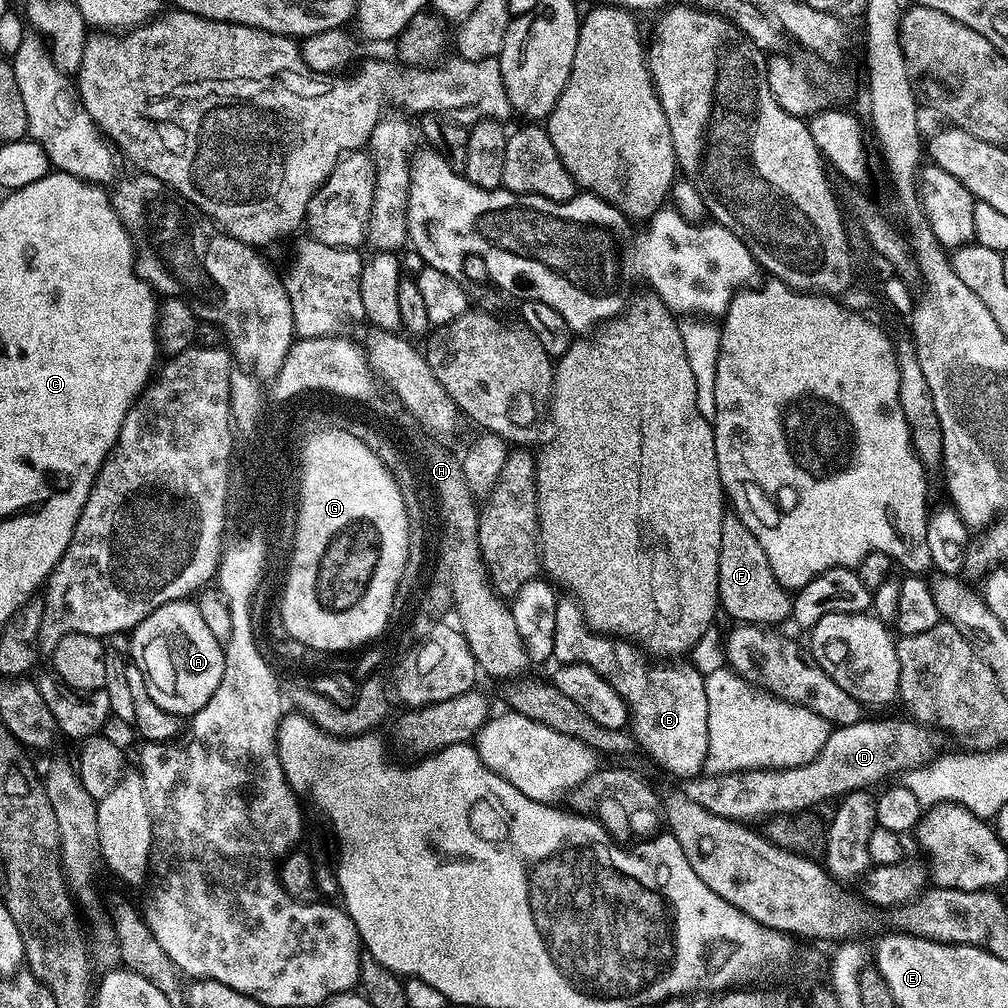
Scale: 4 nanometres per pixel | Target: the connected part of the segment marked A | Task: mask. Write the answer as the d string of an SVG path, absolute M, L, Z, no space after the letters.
M185 598L158 606L132 629L130 639L131 663L136 664L144 675L150 698L154 698L162 710L181 718L191 718L210 702L214 690L218 690L218 682L222 682L224 645L210 634L199 603Z

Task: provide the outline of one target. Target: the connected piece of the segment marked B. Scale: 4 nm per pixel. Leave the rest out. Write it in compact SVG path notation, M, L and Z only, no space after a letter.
M557 599L554 614L554 650L552 660L557 665L585 664L590 666L628 704L630 731L635 743L644 747L644 752L656 764L661 764L672 776L696 778L704 772L704 758L708 749L708 711L706 710L705 673L699 672L692 664L674 664L678 662L656 662L648 664L649 657L639 644L627 639L595 632L584 620L584 611L575 599Z

